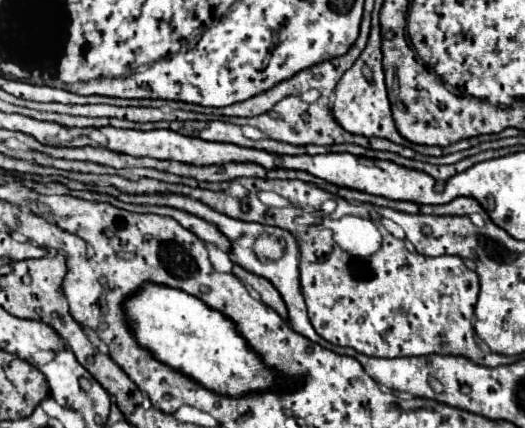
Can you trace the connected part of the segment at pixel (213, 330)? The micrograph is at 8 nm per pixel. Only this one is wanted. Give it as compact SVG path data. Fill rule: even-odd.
M144 285L140 297L126 301L126 315L142 347L210 391L240 397L248 391L266 391L278 385L276 373L264 369L260 357L236 333L234 323L208 309L198 297L162 285Z

